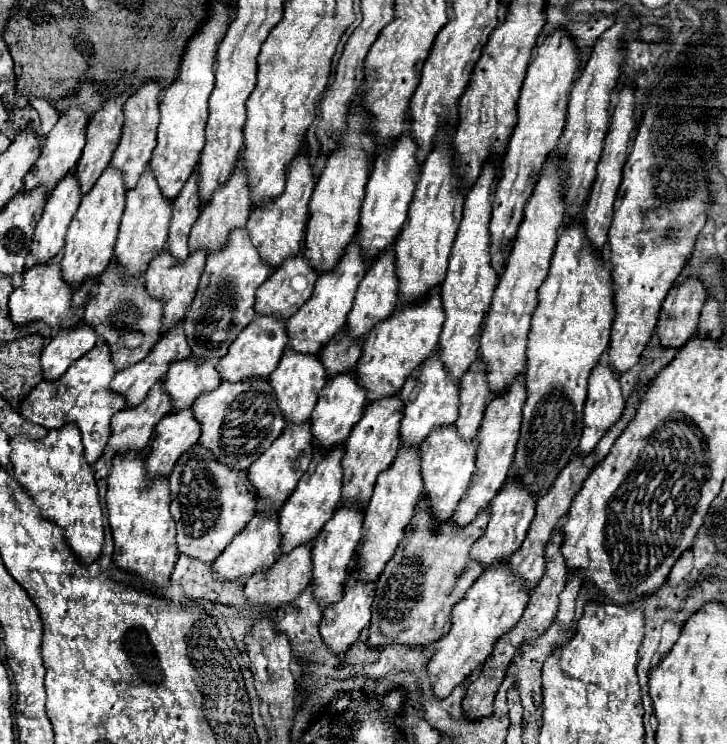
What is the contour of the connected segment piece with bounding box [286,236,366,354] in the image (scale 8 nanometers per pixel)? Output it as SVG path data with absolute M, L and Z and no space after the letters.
M354 236L354 242L348 246L346 256L338 262L336 270L328 274L320 274L314 286L312 298L292 316L286 324L288 334L288 346L300 354L320 354L320 350L332 340L332 334L340 332L346 326L346 316L354 304L354 294L358 288L358 282L366 274L366 264L360 258L362 250L358 246L358 236Z

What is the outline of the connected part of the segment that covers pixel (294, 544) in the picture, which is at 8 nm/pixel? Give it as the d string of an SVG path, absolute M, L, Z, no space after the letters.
M344 448L336 450L316 450L314 458L310 462L310 468L300 478L296 490L288 498L288 502L282 506L278 516L278 528L282 534L280 540L280 552L288 554L290 550L302 546L304 542L310 544L320 534L322 526L334 516L334 512L340 508L340 486L342 486L342 470L340 460L344 456Z

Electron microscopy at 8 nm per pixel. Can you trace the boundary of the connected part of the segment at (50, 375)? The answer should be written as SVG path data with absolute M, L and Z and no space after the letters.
M76 326L74 330L60 330L56 338L50 340L50 344L42 350L40 362L42 362L42 376L48 382L60 380L62 374L82 358L86 352L90 352L96 346L98 338L88 330L88 326Z

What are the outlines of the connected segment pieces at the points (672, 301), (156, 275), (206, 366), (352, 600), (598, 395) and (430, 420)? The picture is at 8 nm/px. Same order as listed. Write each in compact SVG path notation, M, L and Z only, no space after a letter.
M686 278L668 292L656 328L662 348L682 348L696 334L704 300L706 290L696 278Z
M164 252L160 258L154 258L150 262L150 266L144 274L144 286L152 298L156 298L164 304L160 334L166 334L168 330L172 330L186 316L186 310L196 296L196 288L198 288L204 264L206 264L206 254L190 254L186 262L176 266L176 262L172 262L172 258L168 258L168 252Z
M190 358L174 362L164 378L164 392L172 400L172 412L190 408L192 402L210 390L220 386L216 374L216 362L192 362Z
M350 574L344 586L344 598L338 604L332 604L332 608L326 608L320 622L320 636L328 644L332 654L336 656L346 654L350 646L358 640L360 632L370 624L372 602L374 602L374 582L356 582Z
M598 364L588 382L588 398L584 406L584 432L580 438L578 452L582 456L590 454L598 440L610 430L624 414L626 402L620 392L618 376L612 374L608 364Z
M436 354L414 370L414 374L402 386L400 398L404 402L404 416L400 422L400 440L404 446L418 448L434 428L456 422L458 384L452 386L452 382L448 382L448 374L444 374L444 366L440 366L440 358L436 358Z

